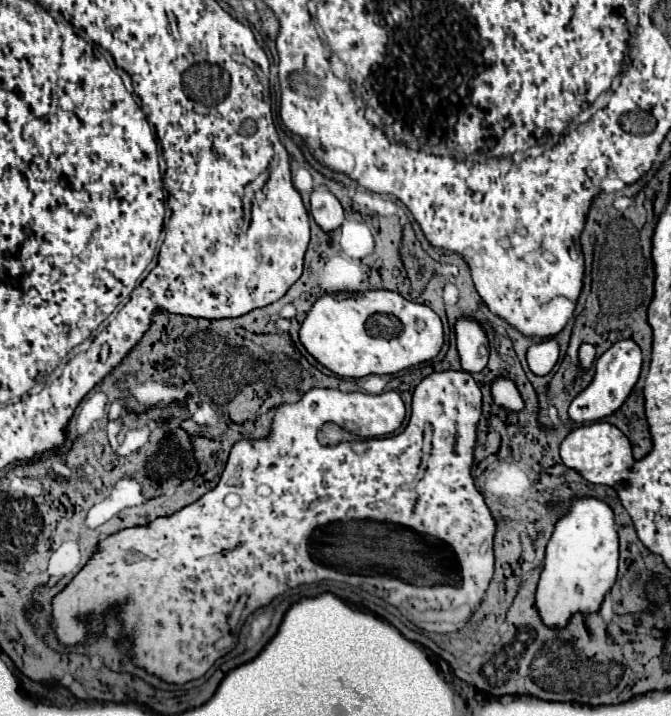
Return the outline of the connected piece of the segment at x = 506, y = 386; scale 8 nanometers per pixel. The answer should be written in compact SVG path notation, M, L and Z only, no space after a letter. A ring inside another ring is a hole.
M498 375L494 381L492 381L492 399L496 405L500 405L502 409L506 411L512 411L512 413L518 413L524 409L524 399L516 387L516 383L504 375Z

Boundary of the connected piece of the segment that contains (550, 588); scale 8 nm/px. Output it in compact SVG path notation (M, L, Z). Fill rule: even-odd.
M576 499L548 541L542 575L536 589L536 607L546 627L566 627L574 613L596 613L612 589L618 571L618 533L612 509L594 499Z

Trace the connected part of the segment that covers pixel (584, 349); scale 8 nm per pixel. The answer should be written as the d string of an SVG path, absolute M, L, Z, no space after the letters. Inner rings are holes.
M588 343L582 345L580 347L580 365L584 369L588 369L592 365L592 361L594 361L594 355L596 355L596 349L592 345L588 345Z

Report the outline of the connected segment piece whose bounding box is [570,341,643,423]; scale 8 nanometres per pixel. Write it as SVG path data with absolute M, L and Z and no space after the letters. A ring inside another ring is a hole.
M618 341L618 343L614 343L596 361L596 373L594 373L592 383L580 395L576 395L574 401L570 403L570 419L576 421L576 423L592 423L592 421L600 421L600 419L612 415L614 411L618 411L622 407L622 403L628 399L632 387L636 385L642 363L640 347L634 341Z

